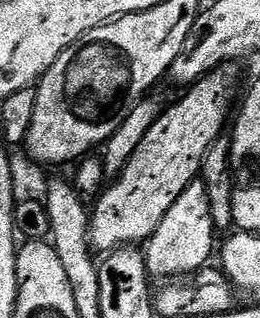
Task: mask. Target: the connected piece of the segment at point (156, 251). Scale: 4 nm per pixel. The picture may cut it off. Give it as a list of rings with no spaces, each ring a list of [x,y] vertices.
[[[198,179],[177,196],[175,203],[171,203],[171,211],[163,215],[163,223],[159,223],[144,246],[145,266],[149,268],[150,278],[184,277],[186,273],[206,268],[208,261],[205,260],[215,253],[213,236],[215,230],[211,219],[211,205],[207,199],[205,184]]]

